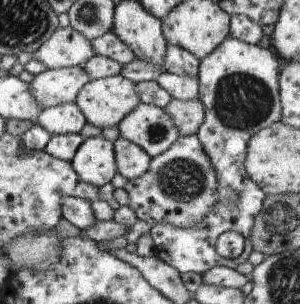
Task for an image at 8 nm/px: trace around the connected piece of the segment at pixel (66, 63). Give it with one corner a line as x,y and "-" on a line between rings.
70,25
58,27
49,39
33,52
34,59
43,63
47,70
83,66
93,56
90,40

